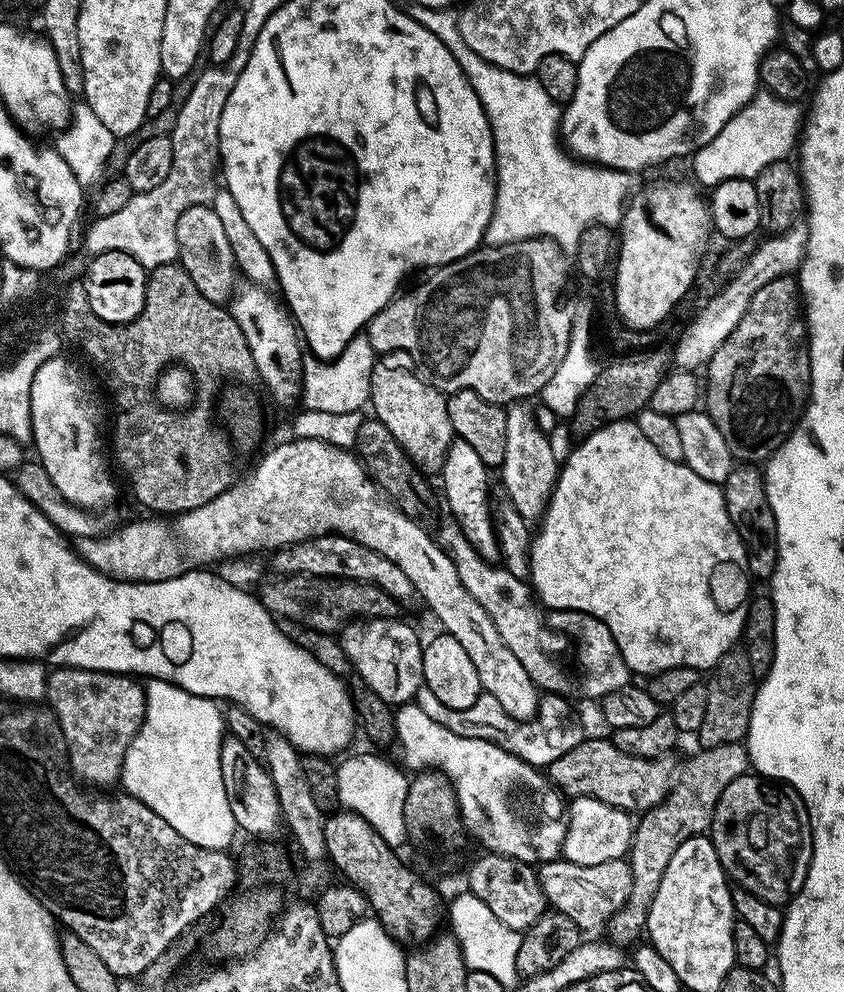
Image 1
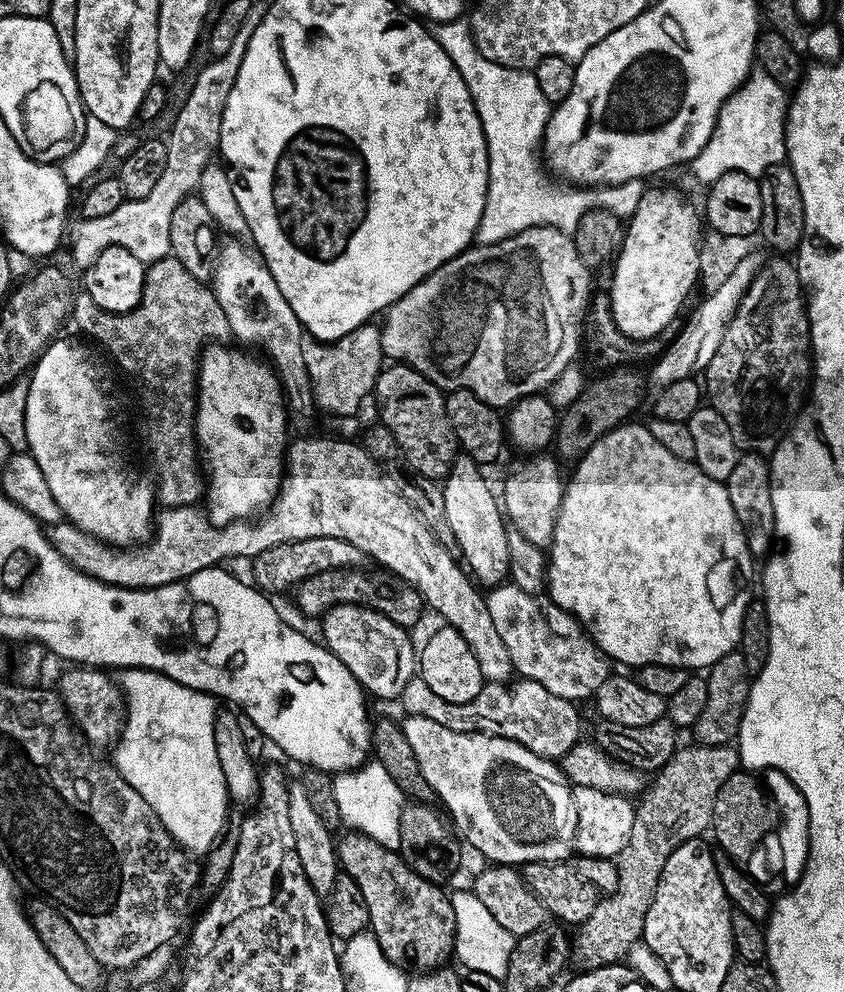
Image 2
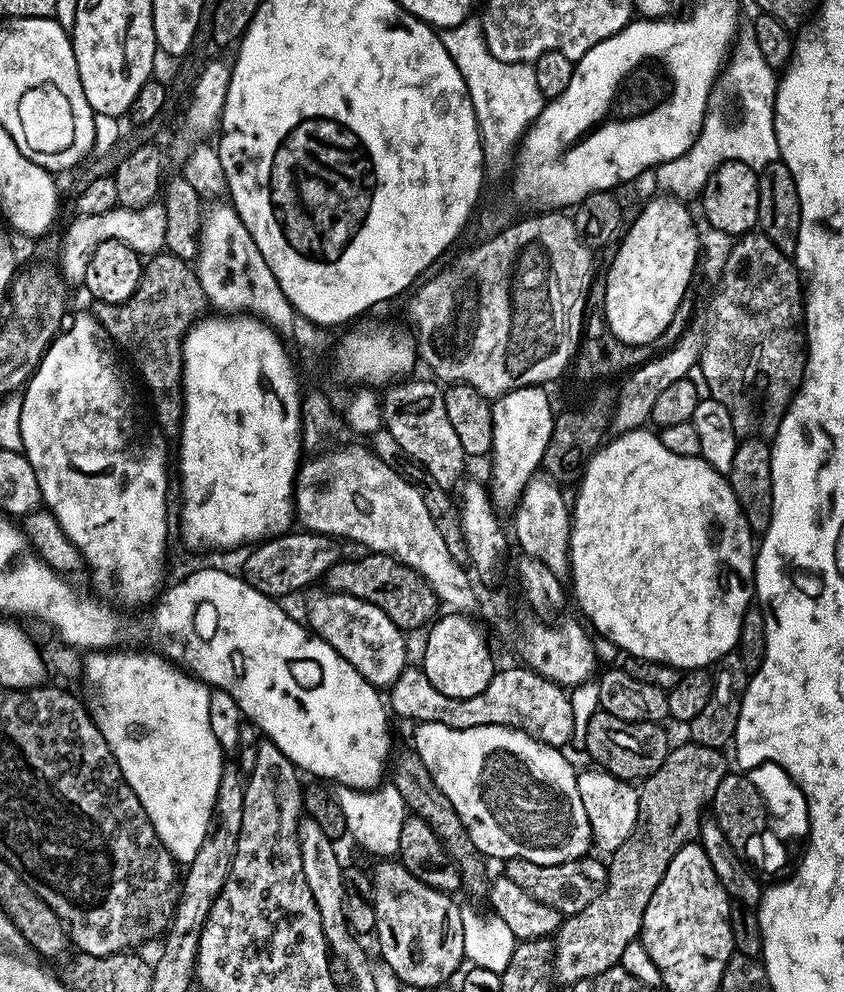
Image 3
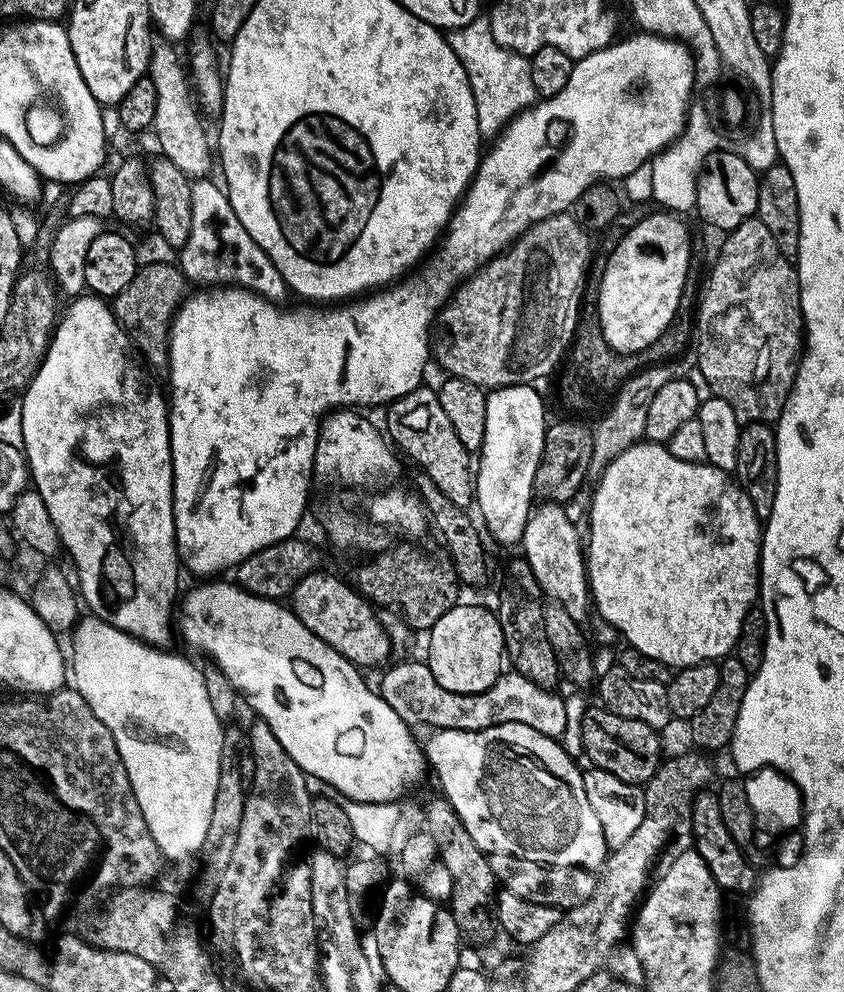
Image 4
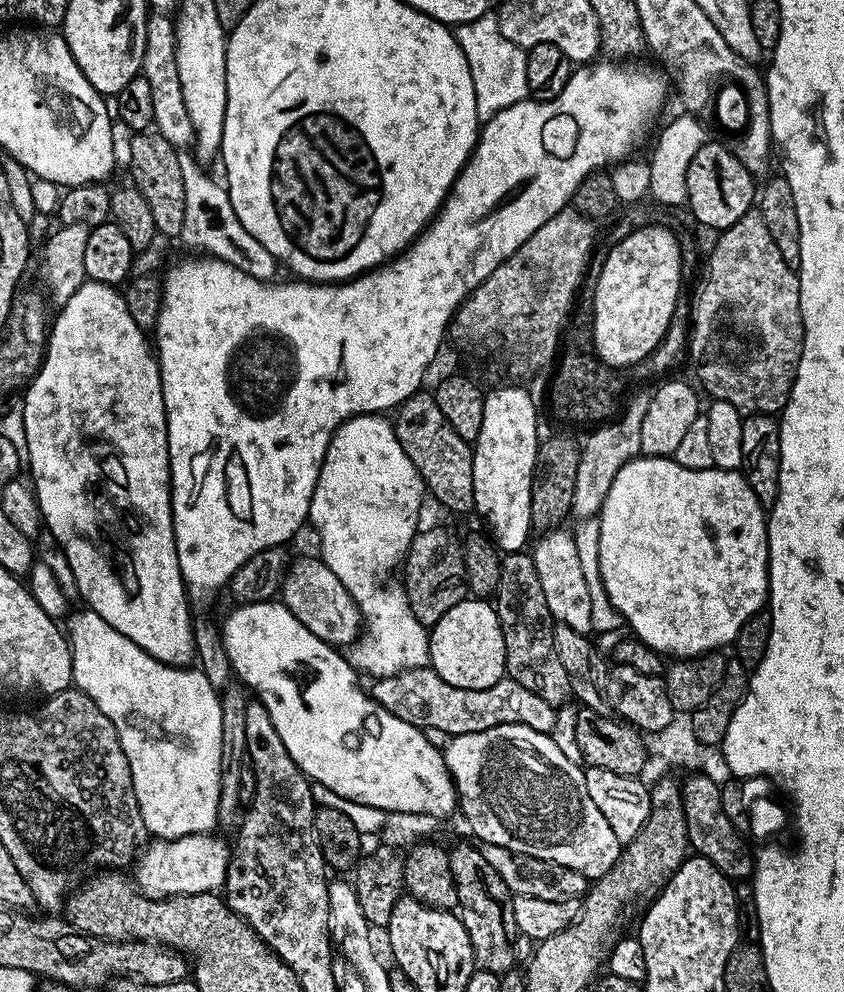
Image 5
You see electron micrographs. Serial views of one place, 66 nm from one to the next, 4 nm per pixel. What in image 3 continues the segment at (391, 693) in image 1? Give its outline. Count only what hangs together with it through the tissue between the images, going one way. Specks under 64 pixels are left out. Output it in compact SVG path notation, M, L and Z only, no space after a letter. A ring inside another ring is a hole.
M327 590L321 591L321 593L321 596L313 595L309 599L307 627L322 637L330 646L334 646L334 650L338 650L338 654L342 658L346 658L346 662L350 662L350 666L354 666L354 670L358 670L358 674L362 674L362 678L375 684L377 689L387 689L403 674L409 663L408 644L404 641L405 633L394 622L390 622L390 618L386 618L386 614L382 614L382 610L378 610L378 606L374 606L362 598Z

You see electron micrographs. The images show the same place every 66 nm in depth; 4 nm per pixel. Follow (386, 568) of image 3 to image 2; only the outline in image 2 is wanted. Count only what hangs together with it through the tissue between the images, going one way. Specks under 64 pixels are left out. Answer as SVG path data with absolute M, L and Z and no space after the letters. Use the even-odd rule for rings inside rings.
M363 567L322 570L322 574L314 574L296 585L294 589L296 605L306 614L320 618L339 604L362 604L390 618L390 622L394 622L398 627L412 630L412 627L419 622L420 615L426 612L426 605L420 597L420 592L405 580L387 571L364 571Z

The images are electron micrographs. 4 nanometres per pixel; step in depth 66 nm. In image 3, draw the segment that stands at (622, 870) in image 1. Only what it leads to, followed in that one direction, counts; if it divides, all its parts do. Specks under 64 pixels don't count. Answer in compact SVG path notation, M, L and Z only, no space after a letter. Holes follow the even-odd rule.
M595 855L583 856L581 860L571 860L561 864L539 864L538 862L526 862L526 858L514 858L505 860L502 864L502 874L510 878L510 882L515 882L530 894L530 898L538 898L546 906L560 912L561 917L573 916L578 910L586 910L608 881L608 865L602 859L595 860Z

